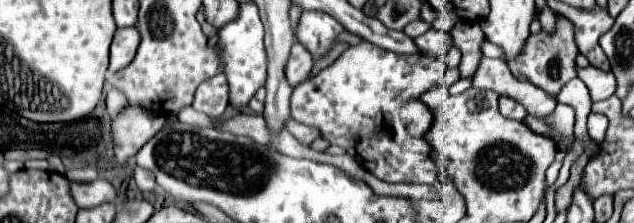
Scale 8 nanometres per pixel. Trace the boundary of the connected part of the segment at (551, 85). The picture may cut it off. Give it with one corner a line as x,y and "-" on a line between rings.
557,17
557,33
553,37
547,35
545,31
531,35
531,39
527,39
523,45
523,53
517,55
515,59
507,61
507,67
511,69
511,73
515,77
525,75
533,85
541,87
551,97
557,97
561,87
569,79
577,77
577,73
575,73
575,57
577,55
579,55
579,49
573,39
573,23
567,17

